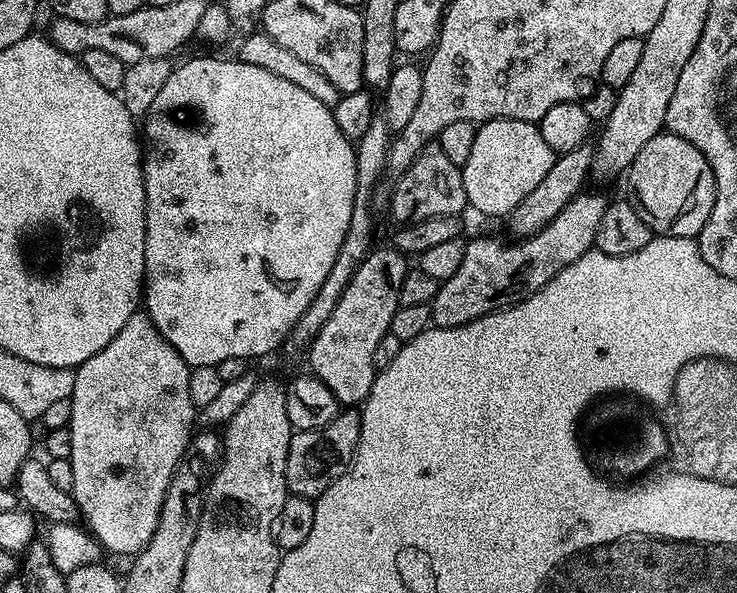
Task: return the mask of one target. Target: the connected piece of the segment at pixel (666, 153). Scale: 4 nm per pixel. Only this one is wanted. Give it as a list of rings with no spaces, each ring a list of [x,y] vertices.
[[[662,130],[642,146],[634,162],[626,169],[627,176],[636,195],[638,212],[652,233],[657,237],[699,237],[716,201],[716,183],[706,158],[693,144]]]

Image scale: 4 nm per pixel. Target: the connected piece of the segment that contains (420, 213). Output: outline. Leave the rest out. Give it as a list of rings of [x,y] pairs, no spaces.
[[[429,146],[419,152],[414,162],[399,173],[396,189],[390,199],[390,216],[396,219],[397,225],[405,226],[417,220],[438,218],[439,216],[460,216],[466,208],[464,199],[464,183],[460,177],[461,169],[446,154],[442,154],[439,146]]]

